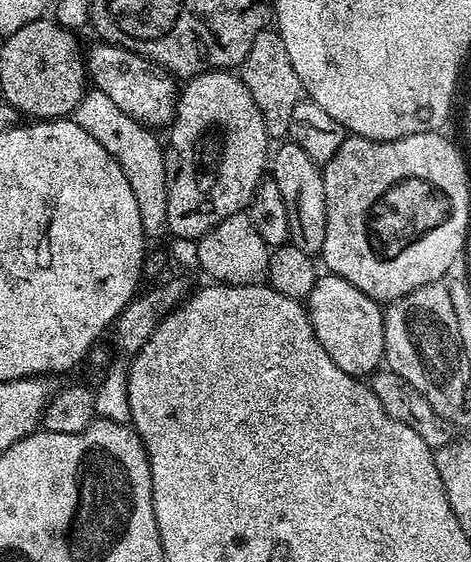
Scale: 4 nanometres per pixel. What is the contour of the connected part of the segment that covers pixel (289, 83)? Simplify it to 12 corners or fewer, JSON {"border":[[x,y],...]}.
{"border":[[277,29],[255,36],[240,77],[271,139],[304,91]]}

